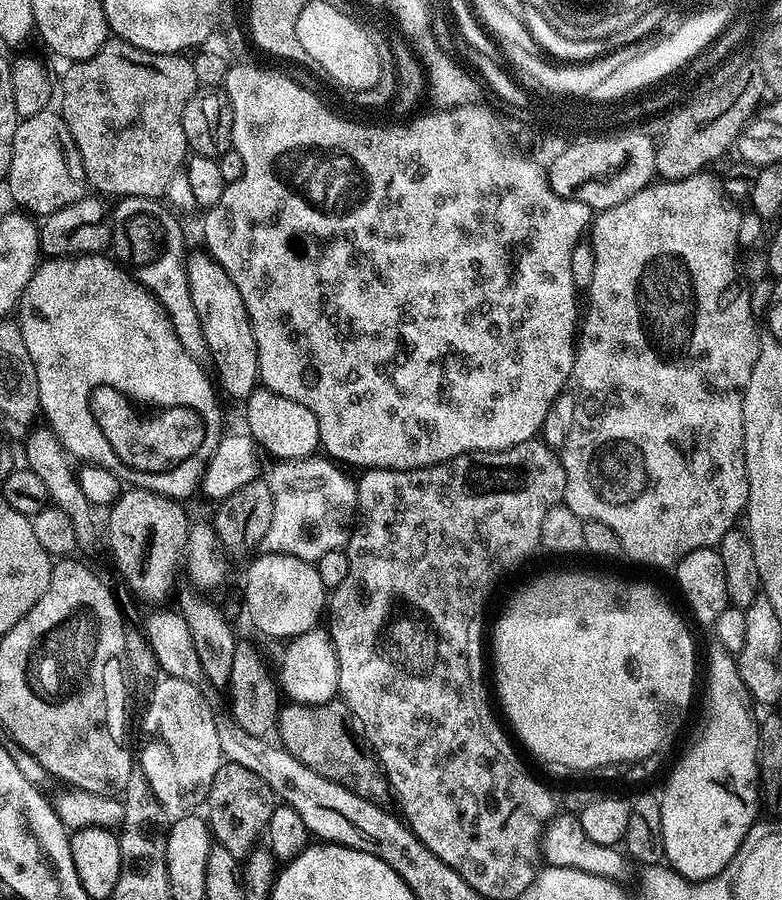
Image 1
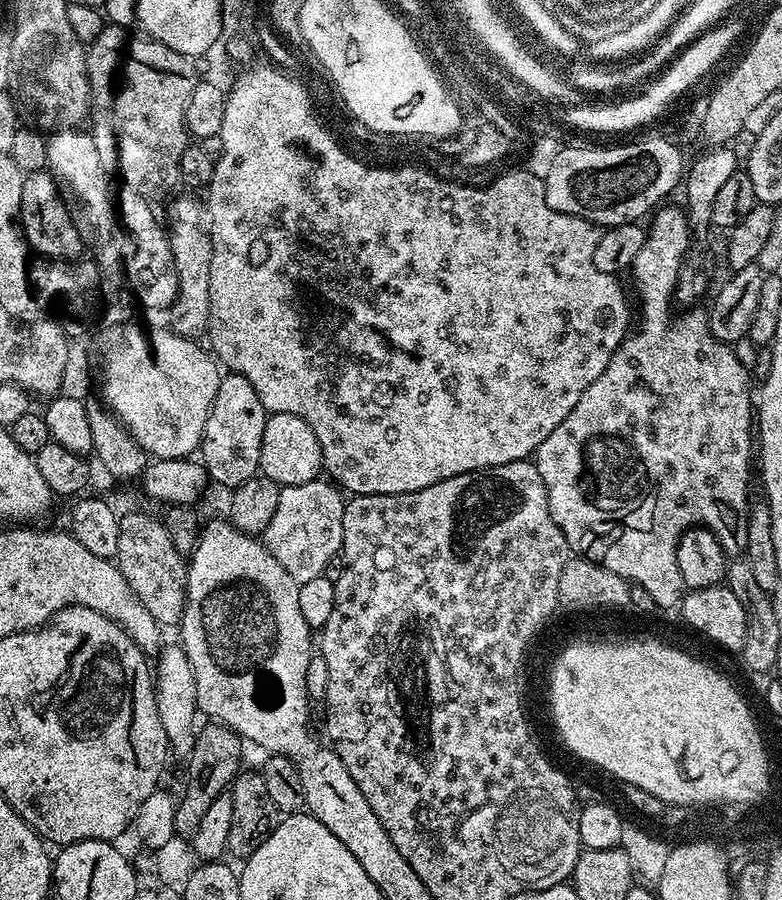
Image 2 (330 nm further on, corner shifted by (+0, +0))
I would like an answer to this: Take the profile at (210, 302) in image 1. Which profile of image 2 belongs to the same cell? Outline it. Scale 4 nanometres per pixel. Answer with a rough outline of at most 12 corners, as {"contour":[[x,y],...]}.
{"contour":[[221,375],[199,459],[231,490],[260,472],[269,415],[254,386]]}

